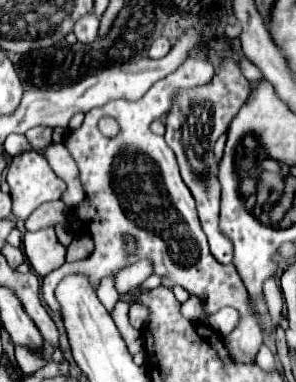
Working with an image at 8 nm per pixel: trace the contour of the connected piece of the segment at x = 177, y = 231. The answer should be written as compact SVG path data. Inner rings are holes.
M202 45L186 63L180 65L178 71L156 81L142 99L112 101L112 103L106 103L102 107L88 111L82 127L76 131L70 131L64 145L80 167L82 185L86 191L84 205L72 215L72 231L80 231L82 227L88 229L88 235L92 233L96 241L96 249L92 257L84 261L66 263L66 247L56 239L54 229L48 227L48 229L40 229L40 231L24 235L24 253L30 261L30 267L38 275L46 275L42 279L42 295L44 295L46 305L58 311L60 307L56 303L54 289L60 283L60 279L66 277L68 271L70 273L80 271L92 279L94 287L98 287L106 275L118 273L120 269L126 267L128 259L126 259L122 235L130 233L138 239L136 259L152 259L156 275L166 277L174 285L180 285L188 293L204 299L208 315L214 315L220 307L238 309L240 325L224 341L226 341L230 355L236 361L250 363L256 359L258 347L262 345L262 333L248 305L248 293L244 289L244 283L232 263L222 265L212 257L206 235L196 215L194 197L190 195L190 189L184 185L178 173L176 157L172 149L168 149L164 137L156 137L150 131L150 123L162 117L164 113L168 113L172 105L174 89L204 85L212 79L212 75L214 75L214 63L210 59L210 49L208 45ZM100 117L118 119L120 133L114 139L104 139L100 135L98 131Z

